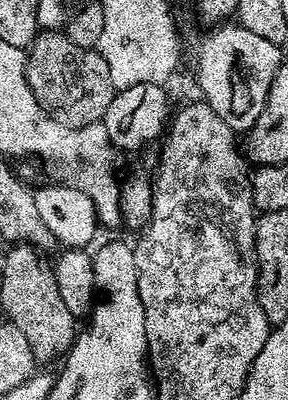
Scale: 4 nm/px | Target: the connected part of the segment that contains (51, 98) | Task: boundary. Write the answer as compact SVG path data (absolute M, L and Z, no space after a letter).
M40 31L33 38L31 45L26 49L26 79L30 83L30 91L38 99L48 114L58 123L81 129L95 121L103 121L106 107L110 107L117 90L110 83L110 67L106 67L106 59L102 59L99 48L87 49L78 47L74 39L68 37L64 31Z

